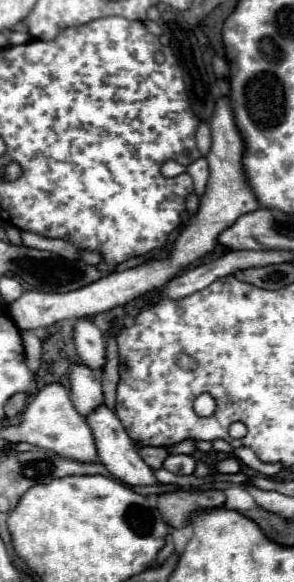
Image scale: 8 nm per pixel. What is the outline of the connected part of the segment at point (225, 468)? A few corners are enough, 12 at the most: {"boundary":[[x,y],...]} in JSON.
{"boundary":[[229,456],[217,464],[221,474],[237,474],[239,462]]}

